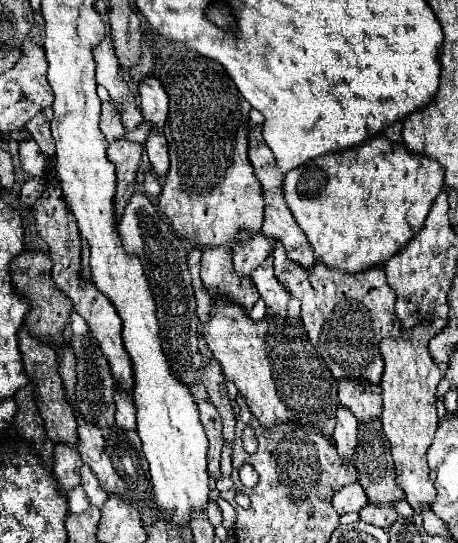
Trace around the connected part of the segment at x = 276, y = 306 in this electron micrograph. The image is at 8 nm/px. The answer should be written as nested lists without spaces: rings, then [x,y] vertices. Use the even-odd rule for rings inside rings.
[[[268,257],[268,265],[264,265],[264,269],[256,269],[256,273],[252,273],[252,281],[260,297],[264,299],[266,311],[270,315],[300,317],[300,301],[292,299],[288,291],[280,285],[280,281],[274,277],[272,257]]]

